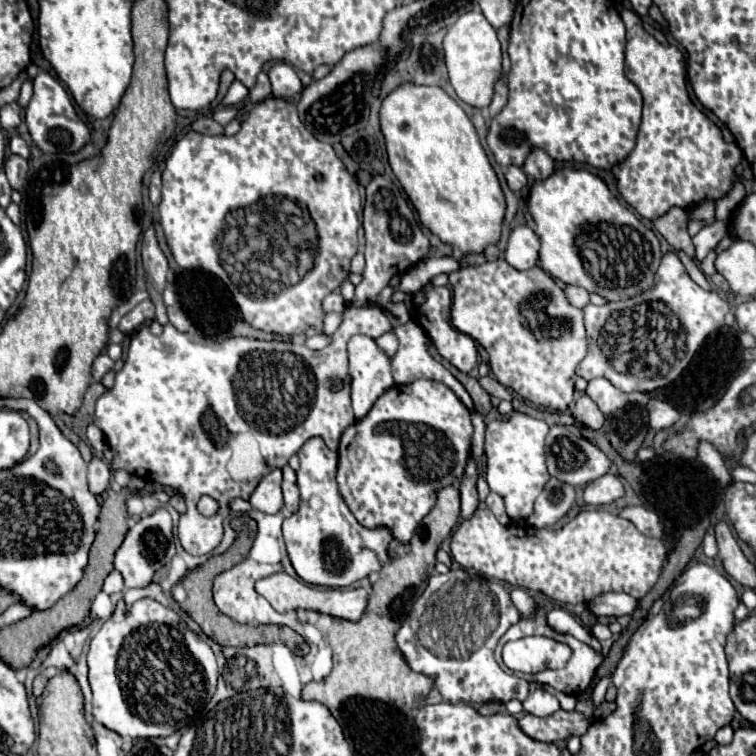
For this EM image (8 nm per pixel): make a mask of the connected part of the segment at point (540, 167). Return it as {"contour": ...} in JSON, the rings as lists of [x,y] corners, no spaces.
{"contour":[[[534,149],[524,163],[524,171],[534,181],[544,181],[544,177],[550,177],[554,173],[554,161],[542,149]]]}

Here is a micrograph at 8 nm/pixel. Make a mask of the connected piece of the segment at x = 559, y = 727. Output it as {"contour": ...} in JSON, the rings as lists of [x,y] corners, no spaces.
{"contour":[[[556,711],[550,717],[536,717],[536,715],[522,715],[520,717],[520,727],[526,735],[530,735],[536,741],[562,741],[572,735],[584,735],[586,729],[590,727],[592,719],[584,717],[576,711]]]}

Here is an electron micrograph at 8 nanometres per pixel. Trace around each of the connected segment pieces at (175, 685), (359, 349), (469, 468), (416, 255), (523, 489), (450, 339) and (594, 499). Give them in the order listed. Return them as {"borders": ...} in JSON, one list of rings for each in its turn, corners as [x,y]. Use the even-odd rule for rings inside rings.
{"borders":[[[[140,599],[130,607],[130,615],[124,615],[124,607],[126,603],[120,601],[114,615],[90,641],[92,715],[122,737],[168,737],[190,725],[194,715],[212,699],[218,681],[216,657],[210,645],[162,603]]],[[[356,335],[348,343],[354,417],[362,419],[376,399],[394,385],[388,355],[366,335]]],[[[470,453],[468,463],[466,463],[466,469],[464,469],[464,475],[462,475],[462,479],[460,479],[460,499],[462,499],[462,517],[464,517],[464,519],[472,517],[472,513],[474,513],[476,507],[478,507],[476,479],[478,479],[476,463],[474,463],[472,453]]],[[[376,175],[368,185],[366,185],[366,205],[364,205],[364,235],[366,235],[366,267],[362,273],[362,283],[356,287],[356,297],[352,299],[350,305],[368,305],[374,303],[378,293],[390,283],[390,279],[396,273],[408,271],[412,265],[418,261],[426,259],[430,241],[422,233],[420,225],[416,223],[416,217],[404,199],[402,191],[394,185],[390,177]],[[390,229],[404,229],[404,243],[396,241]]],[[[510,413],[486,425],[486,481],[490,491],[504,499],[506,513],[512,521],[524,521],[532,513],[534,499],[550,479],[544,461],[546,433],[548,425],[544,421],[522,413]]],[[[426,285],[424,287],[426,291],[426,303],[420,305],[412,317],[416,323],[420,323],[424,327],[424,331],[428,333],[428,337],[432,339],[432,343],[436,345],[438,353],[450,363],[454,365],[458,371],[462,373],[470,373],[476,365],[478,365],[478,349],[476,349],[476,343],[472,337],[468,337],[466,333],[460,333],[452,321],[450,321],[450,307],[452,307],[452,293],[446,289],[446,287],[432,287],[432,285]]],[[[602,475],[584,489],[584,503],[588,505],[606,505],[624,497],[624,485],[616,475]]]]}

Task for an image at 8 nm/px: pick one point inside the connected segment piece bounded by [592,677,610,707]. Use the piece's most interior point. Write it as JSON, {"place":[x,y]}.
{"place":[598,694]}

